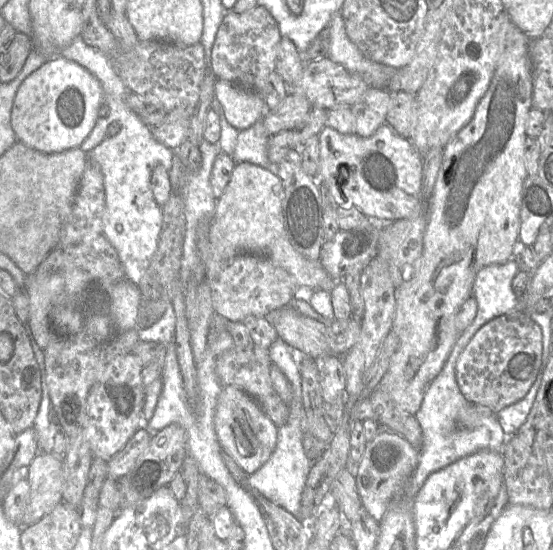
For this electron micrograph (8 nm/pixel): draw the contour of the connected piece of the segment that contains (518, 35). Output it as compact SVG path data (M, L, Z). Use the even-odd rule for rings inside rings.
M515 27L513 30L513 42L507 46L501 56L492 76L490 85L484 96L479 101L472 119L443 148L442 160L436 178L434 191L429 200L429 209L427 212L427 222L423 237L421 256L417 261L417 265L412 276L395 290L395 316L392 330L398 335L399 346L391 360L390 367L387 369L386 374L381 379L376 389L381 389L386 392L400 409L413 416L415 416L416 412L420 409L429 385L441 372L459 337L459 333L455 326L455 317L462 304L472 297L472 287L476 274L486 266L502 264L510 260L513 257L514 245L518 241L522 188L527 177L524 159L524 142L527 138L525 127L529 111L532 108L532 78L528 53L529 42L530 39Z

